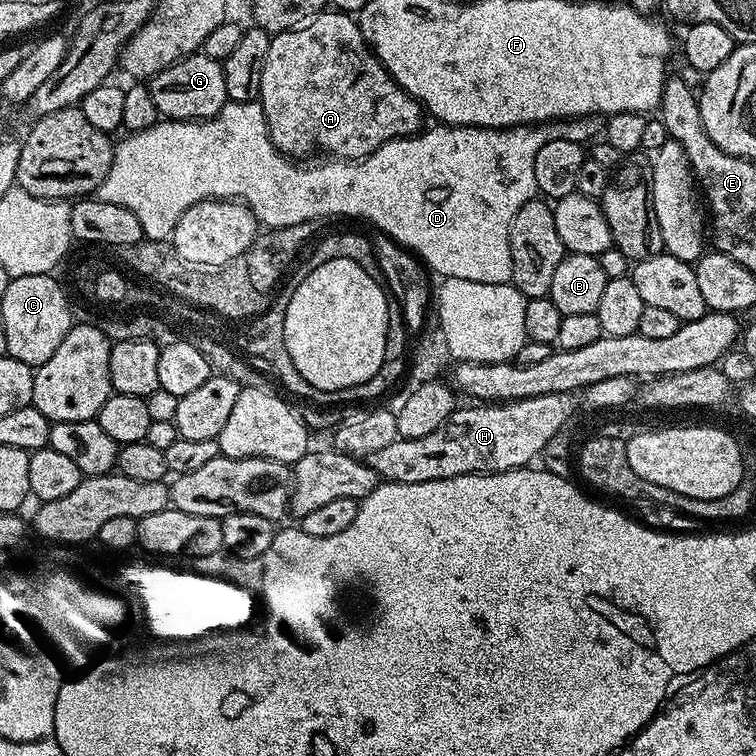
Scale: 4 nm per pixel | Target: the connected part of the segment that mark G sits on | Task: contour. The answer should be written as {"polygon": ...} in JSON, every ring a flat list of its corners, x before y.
{"polygon":[[202,54,183,56,157,76,151,77,147,81,146,87,150,90,150,98,154,98,157,113,165,120,209,120,220,113,224,104,229,103,223,63,214,58,206,58]]}

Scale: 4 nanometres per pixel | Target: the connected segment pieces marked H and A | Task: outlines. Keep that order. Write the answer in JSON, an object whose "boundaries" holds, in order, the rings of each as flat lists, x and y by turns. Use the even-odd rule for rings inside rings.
{"boundaries":[[[559,392,558,394,542,394,541,396,535,396,534,398,526,398,525,400,509,400,507,402,488,402,483,406,472,406,476,408,464,408,464,406,457,407,456,411,449,414,446,418,446,422,442,422,442,426,438,426,438,430,430,430,430,434,426,434,422,438,406,438,405,440,397,439,394,442,390,442,390,446,383,447,382,450,374,450,366,457,368,465,375,470,377,477,381,481,390,484,413,484,414,482,434,482,435,480,445,480,446,478,454,478,455,476,474,476,477,474,483,474,486,472,509,472,515,468,523,468,531,465,532,460,541,455,546,446,546,442,550,442,550,438,561,435,565,431,564,423,572,416,572,411,575,410,578,400,573,393]],[[335,10,324,11,321,16,314,18,314,22,310,22,310,26,306,26,306,30,278,32,272,36,270,50,266,54,266,66,262,69,262,90,260,91,258,103,260,103,262,110,266,114,268,133,274,142,274,146,289,158,307,157,304,155,317,144,324,151,324,154,329,157,341,160,360,160,363,156,369,156,374,150,381,148,386,142,400,140,403,136,414,136,422,128,422,124,420,124,422,109,419,102,409,92,405,92,403,88,400,88,396,79,384,69,379,58,372,53,368,43,364,40,359,23,349,13]]]}

